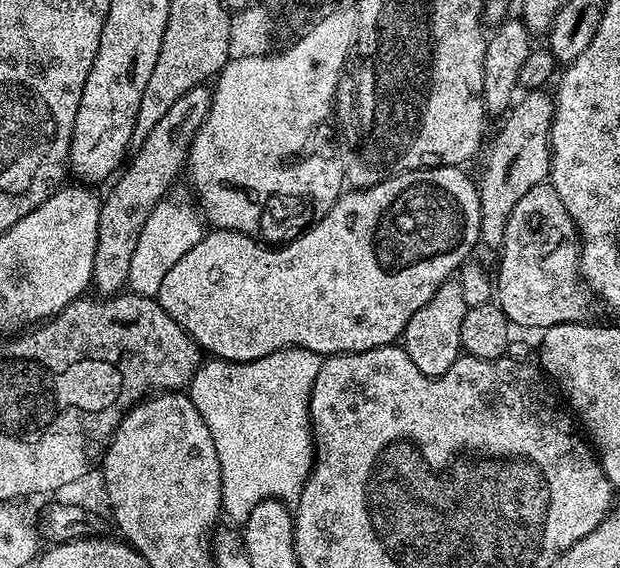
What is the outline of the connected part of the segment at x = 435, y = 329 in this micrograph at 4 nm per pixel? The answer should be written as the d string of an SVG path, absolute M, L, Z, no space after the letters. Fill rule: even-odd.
M450 279L441 284L439 291L435 291L435 295L431 295L431 299L427 299L427 303L415 311L415 315L411 315L403 334L403 348L411 363L415 363L423 375L442 377L462 356L463 315L467 315L468 310L467 303L463 301L460 280Z

